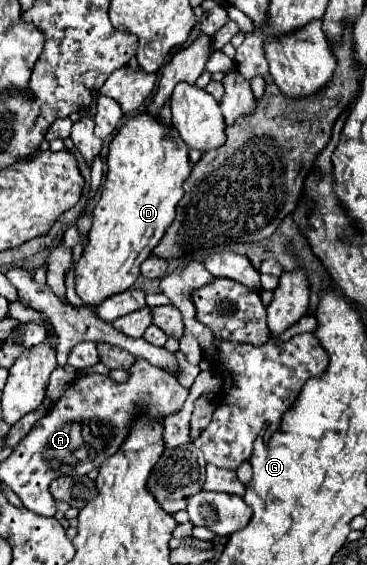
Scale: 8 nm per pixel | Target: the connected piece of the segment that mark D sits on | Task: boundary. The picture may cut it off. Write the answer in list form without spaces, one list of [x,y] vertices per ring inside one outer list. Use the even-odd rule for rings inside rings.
[[[147,114],[129,118],[113,138],[107,154],[107,172],[101,186],[101,196],[91,212],[93,224],[89,240],[75,264],[75,292],[85,306],[95,308],[105,298],[129,290],[141,276],[141,262],[151,256],[151,250],[159,244],[159,240],[171,226],[175,218],[175,206],[183,198],[183,182],[191,174],[187,150],[189,148],[183,144],[183,140],[173,136],[171,128],[165,128],[157,118],[151,118]]]

